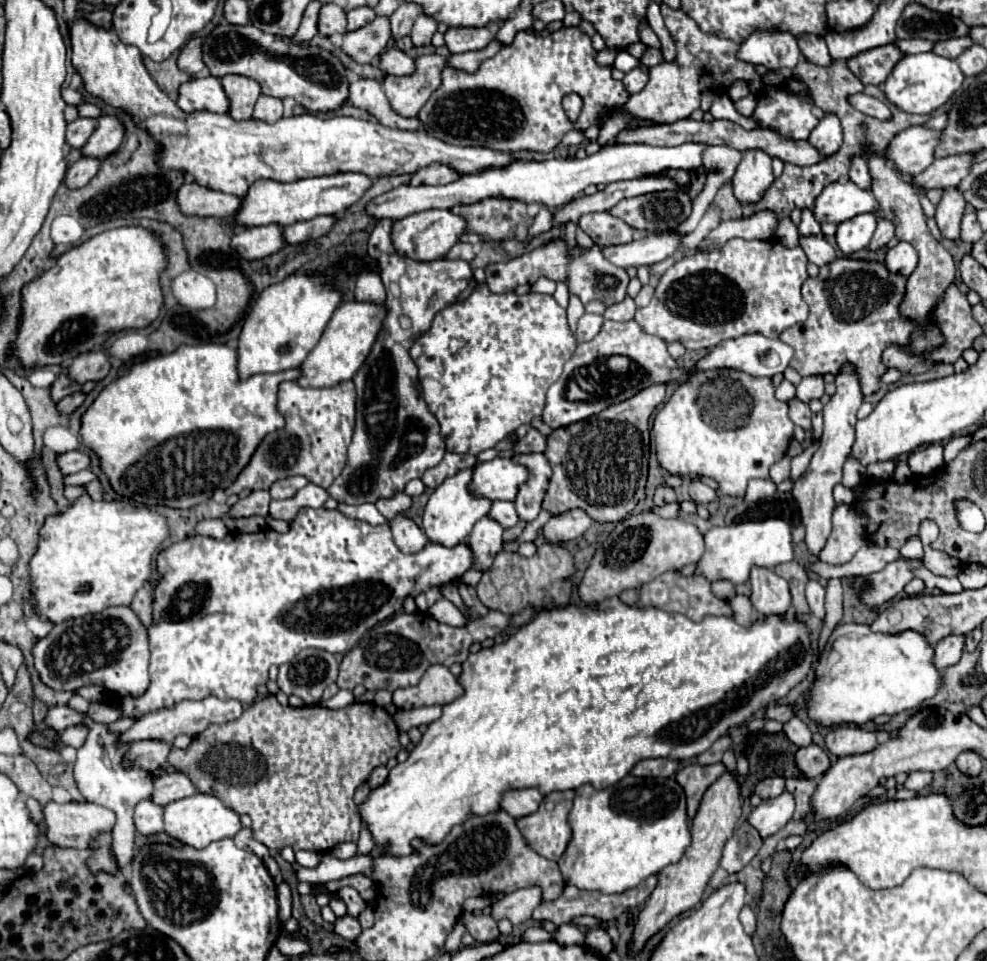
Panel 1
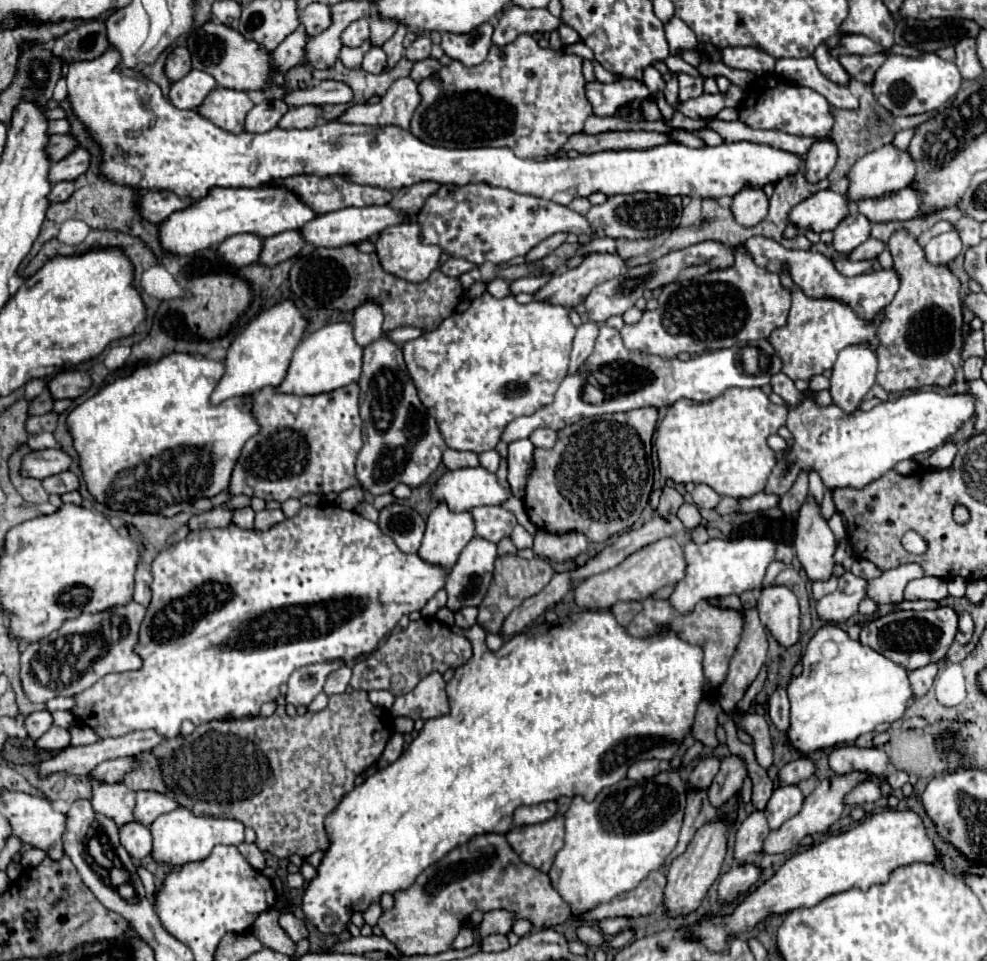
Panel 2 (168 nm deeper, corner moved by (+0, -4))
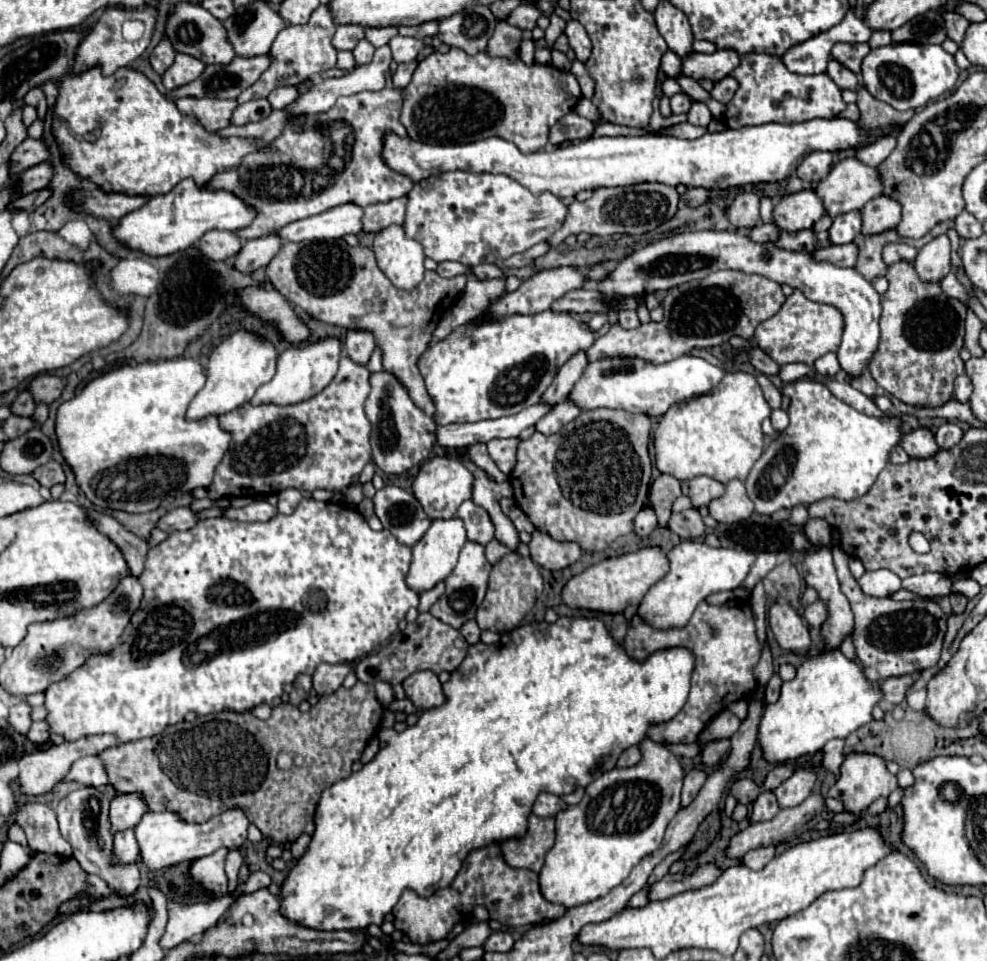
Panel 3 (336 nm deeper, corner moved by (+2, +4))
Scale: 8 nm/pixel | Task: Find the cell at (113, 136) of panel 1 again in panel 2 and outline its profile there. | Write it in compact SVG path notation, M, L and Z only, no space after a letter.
M83 148L73 150L69 156L65 156L63 160L55 162L51 166L51 174L47 178L51 178L51 186L55 182L63 182L63 180L75 180L77 176L81 176L89 166L89 152Z

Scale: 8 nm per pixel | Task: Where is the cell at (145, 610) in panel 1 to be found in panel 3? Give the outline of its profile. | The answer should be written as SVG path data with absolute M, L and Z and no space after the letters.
M91 510L89 518L99 526L99 530L103 534L107 534L113 542L117 542L119 550L123 552L123 556L127 560L127 566L129 566L131 574L135 578L139 578L141 572L143 572L143 566L145 566L145 560L147 560L147 550L149 550L147 542L137 538L135 534L131 534L125 526L121 526L115 518L111 518L105 512Z

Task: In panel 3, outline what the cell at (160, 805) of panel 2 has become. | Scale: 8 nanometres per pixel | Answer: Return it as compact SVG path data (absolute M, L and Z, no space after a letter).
M139 792L117 794L111 800L111 812L109 812L113 832L135 828L147 810L149 808L147 808L147 802L143 800L143 794Z

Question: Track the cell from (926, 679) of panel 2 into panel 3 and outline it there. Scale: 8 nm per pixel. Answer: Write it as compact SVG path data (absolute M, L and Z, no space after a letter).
M915 672L915 674L905 674L905 676L887 678L887 680L885 680L885 700L893 702L893 704L903 702L907 690L913 686L913 682L917 680L917 676L919 676L919 672Z

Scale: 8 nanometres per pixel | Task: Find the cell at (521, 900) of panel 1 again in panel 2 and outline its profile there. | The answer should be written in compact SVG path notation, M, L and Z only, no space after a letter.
M491 910L485 914L481 928L479 928L479 940L487 934L507 934L515 922L515 916L507 910Z

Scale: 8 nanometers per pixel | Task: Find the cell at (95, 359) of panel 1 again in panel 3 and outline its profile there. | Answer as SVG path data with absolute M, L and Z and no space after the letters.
M55 374L35 376L33 382L31 382L31 386L29 386L33 398L37 402L45 402L45 404L55 402L61 396L63 388L65 388L65 382L59 376L55 376Z

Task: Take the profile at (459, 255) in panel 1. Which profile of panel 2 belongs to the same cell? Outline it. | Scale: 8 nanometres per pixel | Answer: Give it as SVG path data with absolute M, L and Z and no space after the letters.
M449 258L443 266L441 266L441 272L451 276L451 278L459 278L459 274L465 274L469 270L473 270L475 264L463 260L463 258Z

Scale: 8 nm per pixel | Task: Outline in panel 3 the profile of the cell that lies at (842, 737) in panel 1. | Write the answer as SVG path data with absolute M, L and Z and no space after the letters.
M851 752L845 756L845 760L841 764L841 776L835 782L835 786L829 790L829 796L843 800L845 810L849 810L853 814L861 814L861 810L865 810L873 800L877 800L879 796L889 796L895 788L897 788L897 776L887 772L885 758L881 758L877 754Z

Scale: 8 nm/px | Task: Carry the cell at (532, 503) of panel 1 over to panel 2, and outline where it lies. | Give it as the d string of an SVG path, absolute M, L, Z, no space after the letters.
M529 439L517 440L508 445L507 479L511 484L511 492L517 498L523 498L527 476L531 472L531 458L533 458L534 445Z

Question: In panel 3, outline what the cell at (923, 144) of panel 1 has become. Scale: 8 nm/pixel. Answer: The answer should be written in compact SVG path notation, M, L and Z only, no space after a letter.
M845 158L845 160L839 160L831 168L831 172L825 176L825 180L821 180L815 186L815 190L817 190L817 194L821 194L821 198L825 202L827 216L835 218L837 214L861 210L865 206L865 202L879 196L883 192L883 180L881 180L877 166L869 166L869 164L861 162L859 158Z

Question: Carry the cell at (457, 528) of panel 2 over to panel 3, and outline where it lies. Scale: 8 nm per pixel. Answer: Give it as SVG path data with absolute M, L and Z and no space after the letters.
M449 518L449 520L433 520L429 530L423 534L423 538L413 546L413 560L411 560L411 570L409 570L409 588L417 590L417 592L423 592L423 590L429 590L433 588L437 582L445 580L455 564L457 564L457 556L463 548L463 544L467 542L467 532L465 532L465 526L463 526L463 520L461 518Z

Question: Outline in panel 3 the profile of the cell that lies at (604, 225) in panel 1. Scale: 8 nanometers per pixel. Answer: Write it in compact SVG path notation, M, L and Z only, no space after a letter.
M455 170L449 174L439 174L437 178L425 178L413 186L413 190L409 192L403 228L405 234L417 240L425 248L425 254L435 262L457 260L465 266L477 266L483 262L497 262L499 258L505 260L517 252L525 252L537 242L551 238L551 234L555 234L563 226L567 212L567 206L557 196L549 192L531 194L525 186L509 176Z

